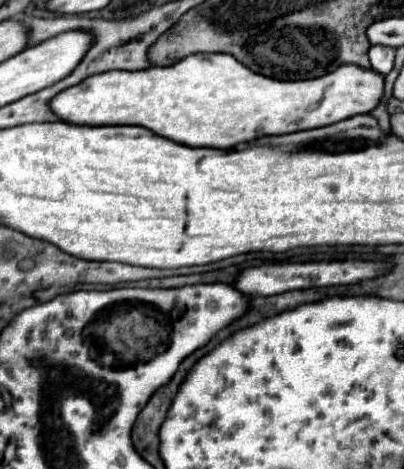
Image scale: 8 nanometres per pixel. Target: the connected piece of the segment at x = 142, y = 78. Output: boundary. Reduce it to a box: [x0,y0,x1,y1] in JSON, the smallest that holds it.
[50,53,384,149]

